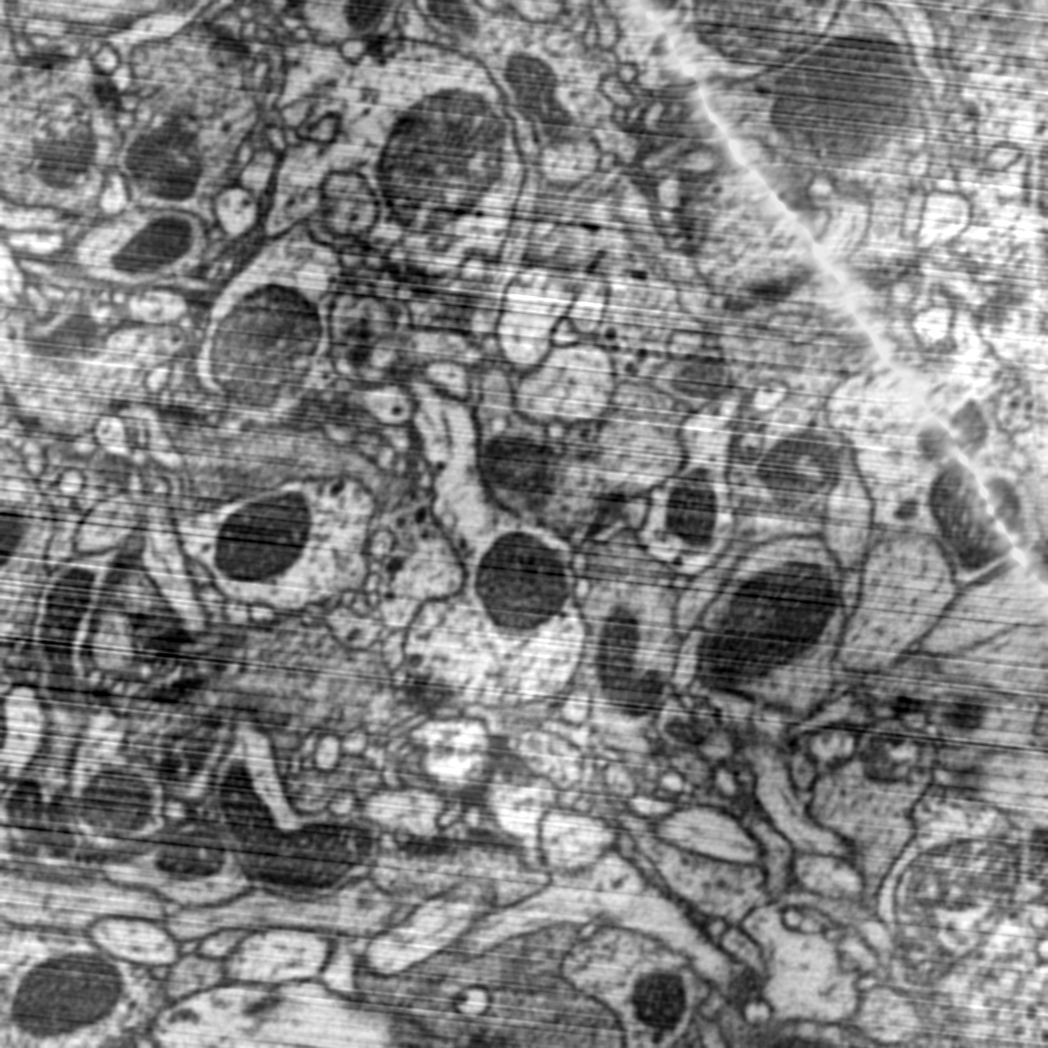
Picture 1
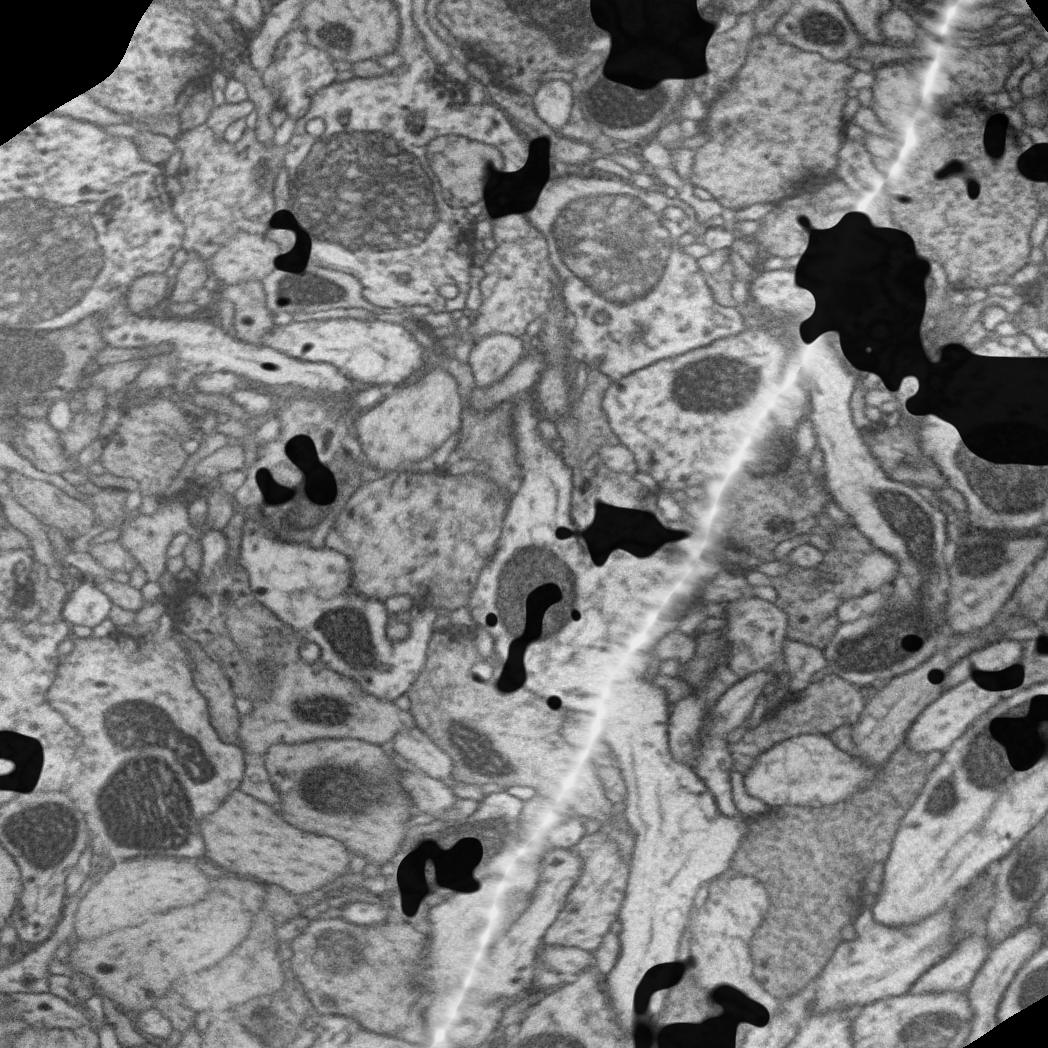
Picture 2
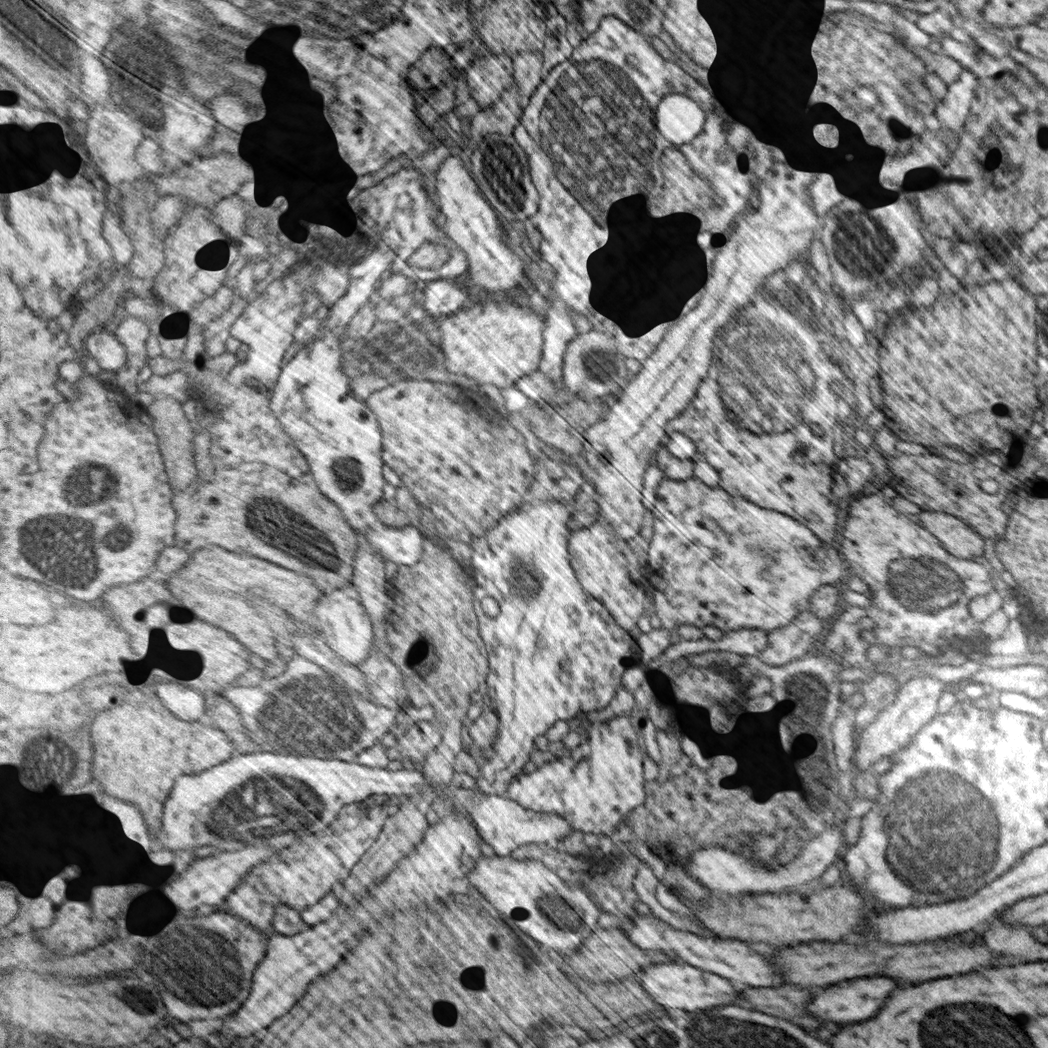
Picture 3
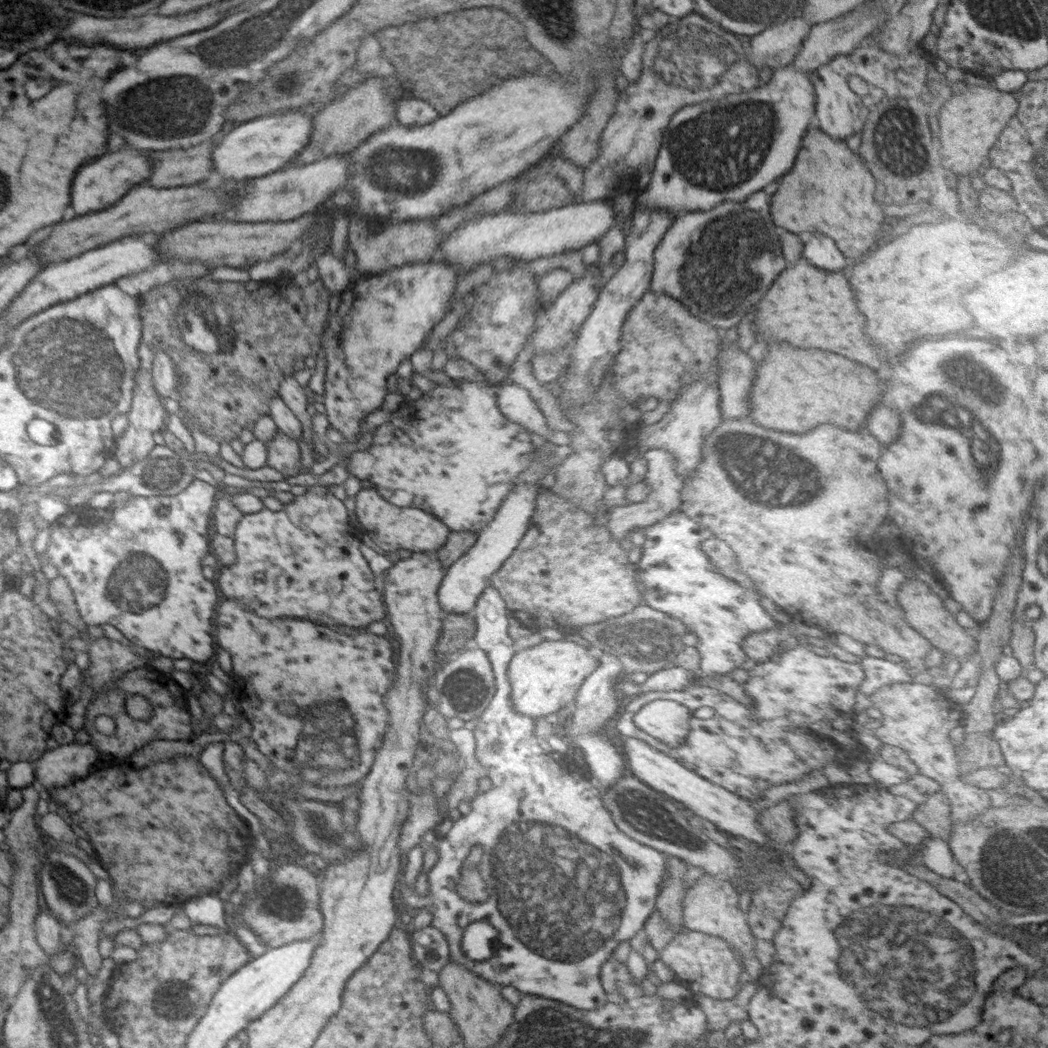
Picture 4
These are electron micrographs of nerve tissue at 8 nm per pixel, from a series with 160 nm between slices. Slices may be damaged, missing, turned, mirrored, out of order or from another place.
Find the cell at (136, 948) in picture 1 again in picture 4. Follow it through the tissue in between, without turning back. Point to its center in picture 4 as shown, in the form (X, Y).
(96, 185)

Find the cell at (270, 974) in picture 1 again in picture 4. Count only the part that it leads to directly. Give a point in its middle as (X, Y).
(269, 142)

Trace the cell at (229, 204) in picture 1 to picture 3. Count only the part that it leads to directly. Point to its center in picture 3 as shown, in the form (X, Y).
(930, 153)

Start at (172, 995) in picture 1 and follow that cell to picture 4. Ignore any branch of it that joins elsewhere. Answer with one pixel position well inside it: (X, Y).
(186, 165)

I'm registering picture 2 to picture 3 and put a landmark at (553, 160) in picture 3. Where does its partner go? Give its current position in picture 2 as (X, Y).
(338, 241)

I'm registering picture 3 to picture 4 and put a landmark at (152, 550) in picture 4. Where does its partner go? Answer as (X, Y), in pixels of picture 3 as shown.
(902, 615)

